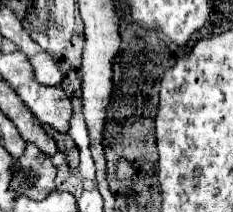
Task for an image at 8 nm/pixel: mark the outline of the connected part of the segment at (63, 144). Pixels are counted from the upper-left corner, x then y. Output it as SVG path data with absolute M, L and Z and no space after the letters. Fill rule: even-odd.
M48 127L46 131L48 131L48 135L54 137L54 141L58 143L58 149L64 153L64 157L66 157L70 169L78 167L78 149L76 149L74 141L70 139L70 135L66 135L66 133L58 133L58 131L54 131L52 127Z

